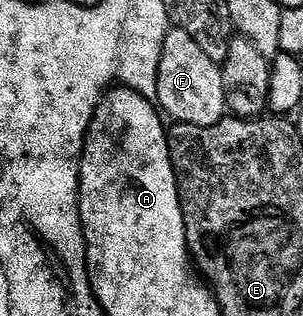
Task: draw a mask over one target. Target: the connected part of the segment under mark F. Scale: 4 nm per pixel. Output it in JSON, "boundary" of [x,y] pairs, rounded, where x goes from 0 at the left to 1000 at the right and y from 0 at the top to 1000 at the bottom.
{"boundary":[[[564,92],[538,130],[512,326],[554,373],[561,364],[571,389],[696,399],[749,364],[729,215],[670,168],[670,155],[657,155],[657,142],[644,142],[644,127],[617,104]]]}

